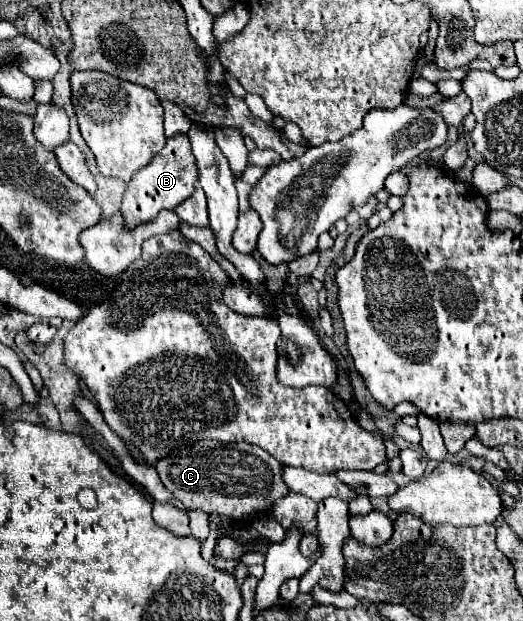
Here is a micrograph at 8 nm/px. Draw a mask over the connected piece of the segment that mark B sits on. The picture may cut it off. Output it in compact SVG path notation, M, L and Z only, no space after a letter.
M186 135L170 137L166 147L146 167L136 171L132 181L126 185L120 209L128 227L136 227L142 221L154 219L160 209L174 209L194 193L196 183L198 183L198 167L190 151L190 139L186 139Z

